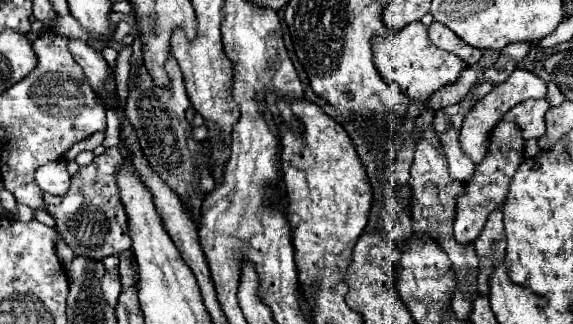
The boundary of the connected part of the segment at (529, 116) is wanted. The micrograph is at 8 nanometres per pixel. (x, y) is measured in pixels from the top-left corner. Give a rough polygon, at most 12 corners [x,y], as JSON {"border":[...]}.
{"border":[[546,98],[516,104],[504,120],[522,128],[524,138],[542,138]]}

